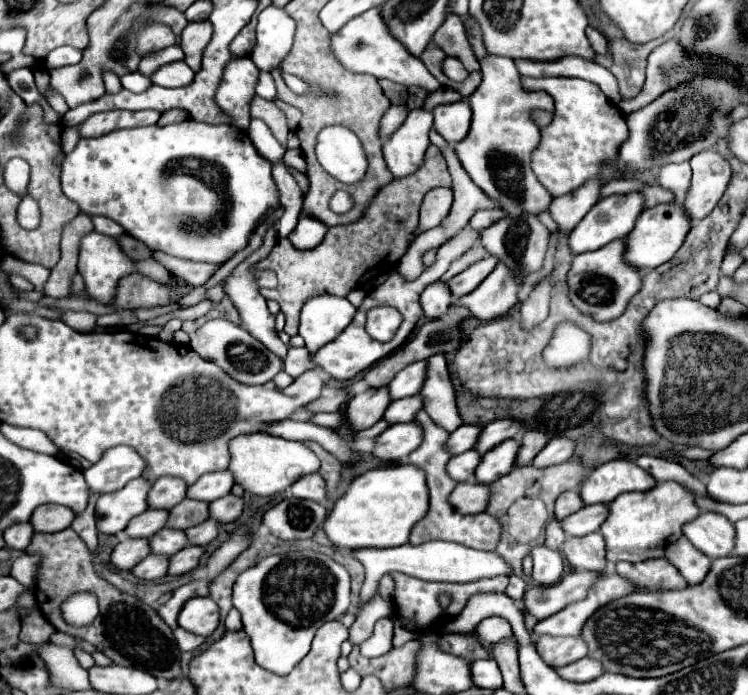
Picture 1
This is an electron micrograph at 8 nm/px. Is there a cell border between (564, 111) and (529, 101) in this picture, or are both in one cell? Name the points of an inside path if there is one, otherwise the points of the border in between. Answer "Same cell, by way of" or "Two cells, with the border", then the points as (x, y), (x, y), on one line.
Two cells, with the border (520, 75), (521, 84), (523, 85), (526, 91), (544, 90), (545, 92), (548, 92), (553, 97), (554, 100), (554, 105), (552, 107)

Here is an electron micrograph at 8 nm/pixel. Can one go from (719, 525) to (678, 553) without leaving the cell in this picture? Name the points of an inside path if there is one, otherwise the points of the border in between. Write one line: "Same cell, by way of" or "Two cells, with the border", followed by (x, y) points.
Two cells, with the border (684, 535), (697, 550), (700, 550), (705, 556), (712, 559)

